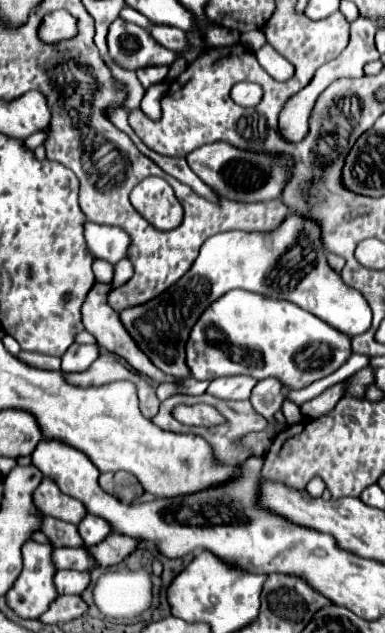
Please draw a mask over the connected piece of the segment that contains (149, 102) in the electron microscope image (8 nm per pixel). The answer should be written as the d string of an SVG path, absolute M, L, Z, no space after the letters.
M160 81L160 83L154 83L150 85L150 89L146 91L144 99L142 99L142 111L152 117L152 119L158 119L160 117L160 99L162 95L166 93L166 81Z

